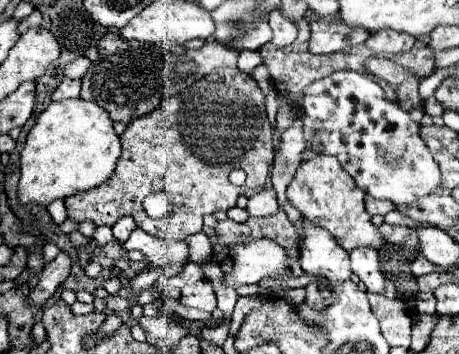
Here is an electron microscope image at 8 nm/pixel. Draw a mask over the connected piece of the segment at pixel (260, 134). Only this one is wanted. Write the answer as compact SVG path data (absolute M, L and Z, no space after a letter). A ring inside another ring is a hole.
M223 67L207 75L205 79L195 81L181 95L171 97L169 101L161 103L155 111L129 123L119 139L123 151L111 179L93 191L67 197L65 207L69 219L77 223L91 221L95 223L95 227L99 227L113 225L117 219L131 215L137 227L145 233L169 241L181 241L187 235L201 231L203 215L215 211L229 211L237 205L239 195L247 193L249 189L263 187L267 181L269 165L273 161L273 127L265 113L265 95L261 93L259 85L251 79L251 75L241 73L237 67ZM237 167L245 169L247 173L247 181L243 187L233 187L227 179L229 173ZM155 191L167 193L173 201L171 213L161 219L151 219L143 209L143 199Z

